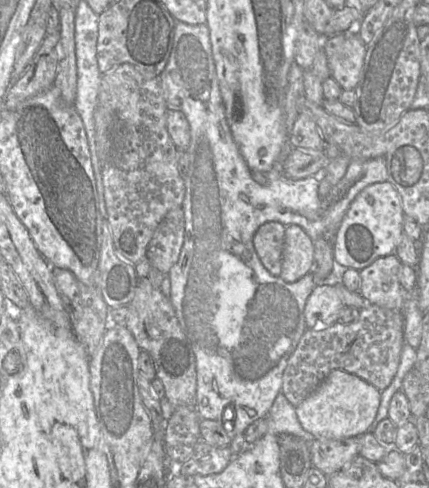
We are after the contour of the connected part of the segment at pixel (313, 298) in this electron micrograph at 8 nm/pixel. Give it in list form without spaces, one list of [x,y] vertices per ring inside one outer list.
[[[317,284],[304,308],[307,329],[323,328],[340,321],[344,307],[335,284]]]

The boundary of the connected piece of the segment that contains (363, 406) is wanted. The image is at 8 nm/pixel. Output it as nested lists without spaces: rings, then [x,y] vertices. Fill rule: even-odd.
[[[335,369],[295,409],[301,426],[315,438],[344,439],[368,431],[380,401],[381,391],[375,386],[355,374]]]

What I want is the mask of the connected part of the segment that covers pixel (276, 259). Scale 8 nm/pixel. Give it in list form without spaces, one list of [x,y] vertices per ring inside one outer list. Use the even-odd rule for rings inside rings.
[[[266,222],[254,234],[253,245],[265,269],[277,277],[281,273],[285,226],[279,222]]]

